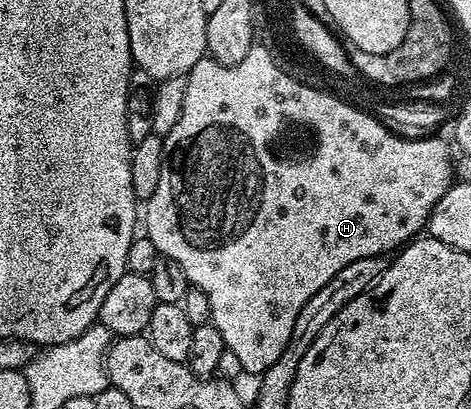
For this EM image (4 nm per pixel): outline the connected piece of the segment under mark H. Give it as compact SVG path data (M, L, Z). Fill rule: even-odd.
M264 43L253 44L250 52L246 55L246 59L242 59L242 63L237 65L223 65L215 61L213 57L205 55L198 63L194 63L194 67L186 75L186 95L182 104L181 115L174 127L168 134L164 135L164 158L162 159L162 176L158 178L158 187L154 191L154 195L146 203L148 214L143 214L142 225L146 228L146 236L154 243L157 254L161 257L169 257L174 259L174 263L178 263L178 267L182 267L182 271L186 271L186 279L189 286L193 290L200 290L205 293L210 305L210 324L218 327L218 331L222 331L222 339L224 347L230 351L234 351L234 355L238 355L238 360L242 363L244 373L250 375L261 375L266 372L267 368L272 363L277 362L278 357L286 351L286 345L290 342L290 335L293 334L294 323L297 322L298 313L305 306L306 301L316 294L330 279L334 279L334 275L338 275L338 271L342 271L342 267L346 267L349 263L354 263L357 259L370 259L371 257L382 257L392 255L401 247L413 240L427 226L428 217L432 213L432 208L438 203L438 199L442 199L442 195L446 195L446 191L454 184L454 157L452 161L452 153L448 150L448 145L439 135L427 135L419 137L416 140L408 140L405 137L400 137L392 133L391 130L385 128L382 121L372 113L363 113L357 109L355 104L350 104L348 107L339 105L332 100L332 91L328 95L322 95L318 89L314 87L302 87L296 85L295 80L290 81L288 77L284 77L286 71L274 63L273 50L270 51L264 46Z

